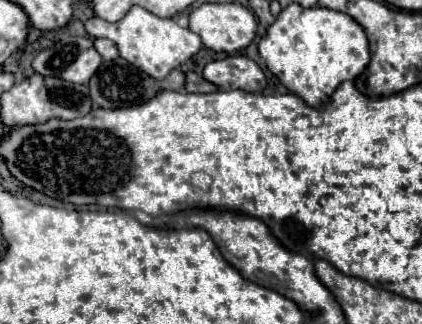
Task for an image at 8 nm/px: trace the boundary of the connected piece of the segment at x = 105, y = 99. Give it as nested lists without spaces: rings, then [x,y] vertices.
[[[116,57],[112,61],[102,61],[96,75],[92,75],[92,79],[90,79],[90,97],[98,107],[104,107],[104,109],[132,107],[132,105],[146,103],[148,99],[152,99],[160,91],[184,91],[184,79],[186,79],[186,75],[180,69],[174,69],[164,81],[158,81],[158,79],[152,79],[150,75],[142,73],[134,65],[126,63],[124,59]]]

